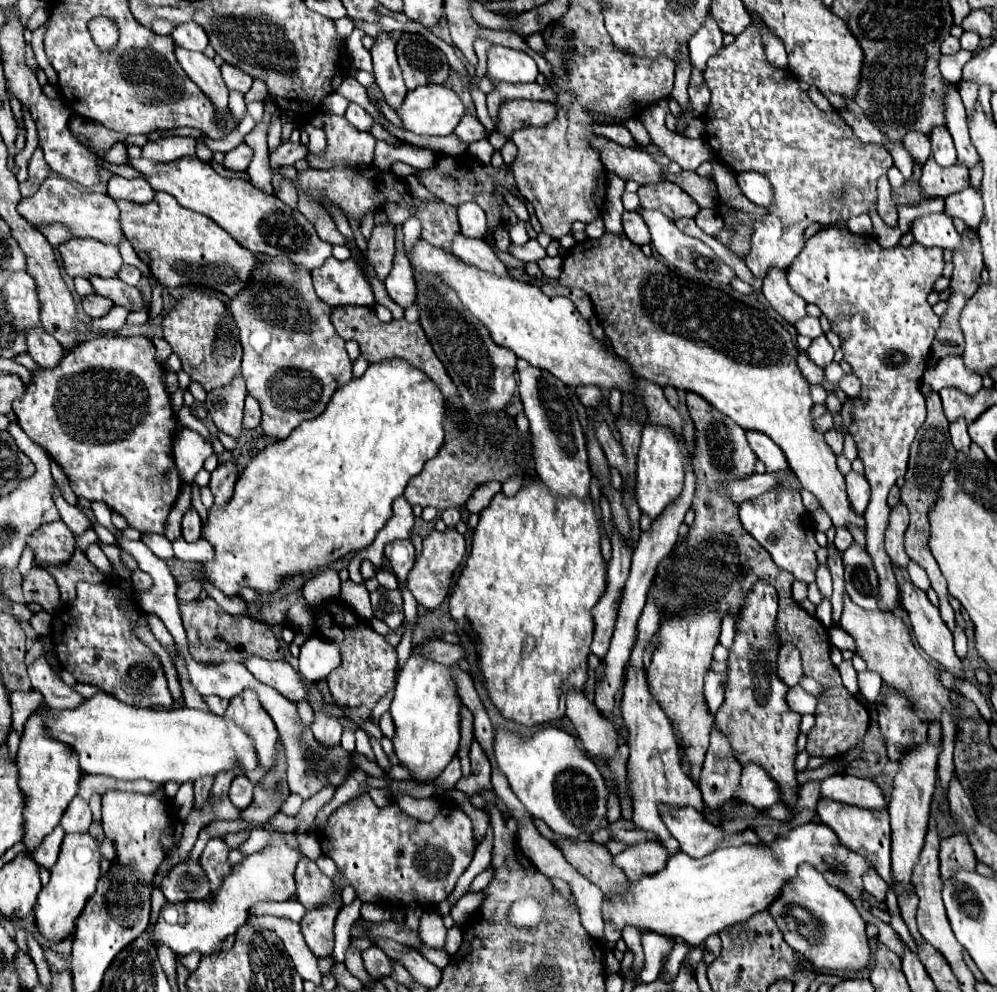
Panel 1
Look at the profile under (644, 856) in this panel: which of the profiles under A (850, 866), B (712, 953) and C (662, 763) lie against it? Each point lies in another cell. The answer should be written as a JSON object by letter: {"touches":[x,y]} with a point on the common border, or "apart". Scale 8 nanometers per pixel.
{"A":{"touches":[652,874]},"B":"apart","C":{"touches":[663,846]}}

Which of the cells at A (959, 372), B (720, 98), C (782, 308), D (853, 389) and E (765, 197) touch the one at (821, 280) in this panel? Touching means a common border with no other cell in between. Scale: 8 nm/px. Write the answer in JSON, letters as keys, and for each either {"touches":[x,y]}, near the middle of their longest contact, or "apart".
{"A":{"touches":[923,373]},"B":{"touches":[796,255]},"C":{"touches":[794,290]},"D":{"touches":[860,386]},"E":"apart"}

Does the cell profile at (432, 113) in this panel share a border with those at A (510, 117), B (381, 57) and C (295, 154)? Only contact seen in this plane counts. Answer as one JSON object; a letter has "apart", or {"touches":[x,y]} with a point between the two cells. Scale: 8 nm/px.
{"A":"apart","B":{"touches":[402,101]},"C":"apart"}

